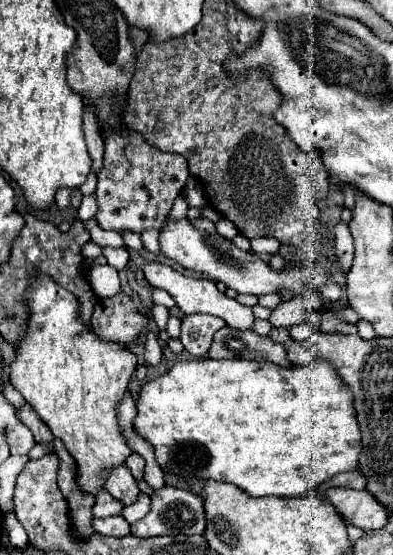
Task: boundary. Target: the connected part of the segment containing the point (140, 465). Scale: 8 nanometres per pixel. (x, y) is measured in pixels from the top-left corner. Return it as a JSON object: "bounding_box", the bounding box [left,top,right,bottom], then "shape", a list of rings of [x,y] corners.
{"bounding_box":[126,453,144,479],"shape":[[[132,453],[128,459],[126,459],[126,465],[128,469],[132,471],[132,475],[136,479],[142,479],[142,473],[144,473],[144,459],[138,455],[138,453]]]}

